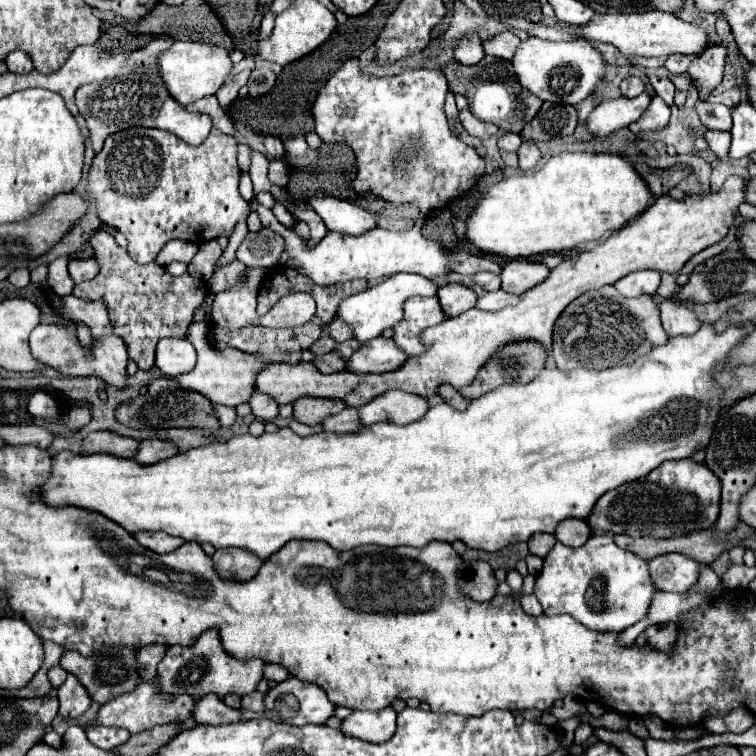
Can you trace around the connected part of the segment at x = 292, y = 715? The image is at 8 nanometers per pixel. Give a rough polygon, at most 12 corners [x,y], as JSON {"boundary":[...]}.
{"boundary":[[290,676],[266,694],[276,720],[324,724],[336,704]]}

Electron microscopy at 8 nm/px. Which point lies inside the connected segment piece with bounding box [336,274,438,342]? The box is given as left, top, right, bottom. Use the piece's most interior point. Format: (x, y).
(368, 313)

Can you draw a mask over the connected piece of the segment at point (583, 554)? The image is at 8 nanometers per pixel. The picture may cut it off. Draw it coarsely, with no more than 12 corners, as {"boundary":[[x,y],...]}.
{"boundary":[[612,534],[544,558],[534,594],[548,616],[618,634],[658,588]]}

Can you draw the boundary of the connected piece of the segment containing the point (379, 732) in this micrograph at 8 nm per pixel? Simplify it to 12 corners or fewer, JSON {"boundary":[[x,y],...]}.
{"boundary":[[392,706],[354,710],[340,728],[366,742],[386,742],[396,732]]}

